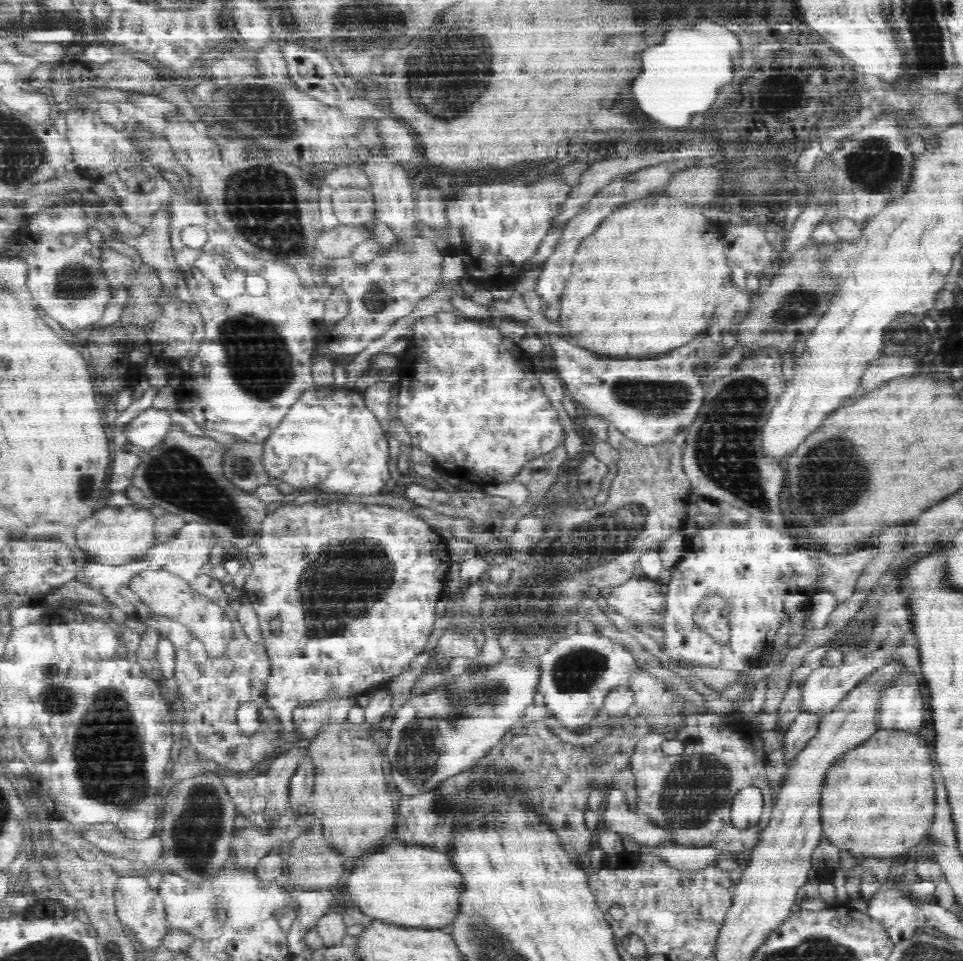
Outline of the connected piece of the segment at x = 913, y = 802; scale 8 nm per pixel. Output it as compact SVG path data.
M881 729L834 764L821 806L823 834L836 846L877 858L896 857L928 836L936 814L934 774L939 764L918 732Z

